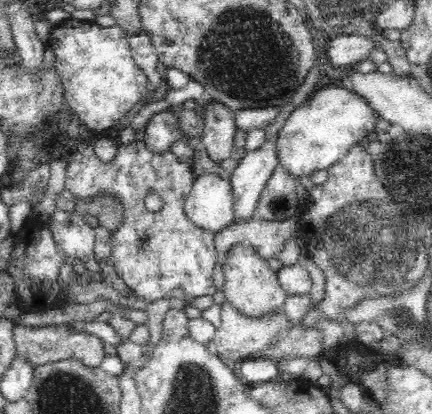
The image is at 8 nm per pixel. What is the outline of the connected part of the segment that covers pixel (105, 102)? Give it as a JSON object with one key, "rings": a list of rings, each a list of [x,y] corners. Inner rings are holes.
{"rings":[[[60,22],[50,34],[48,45],[54,51],[56,69],[62,75],[68,105],[87,128],[102,134],[144,98],[151,83],[136,65],[124,29],[112,25],[102,28],[95,22]],[[80,24],[80,28],[76,28]]]}

